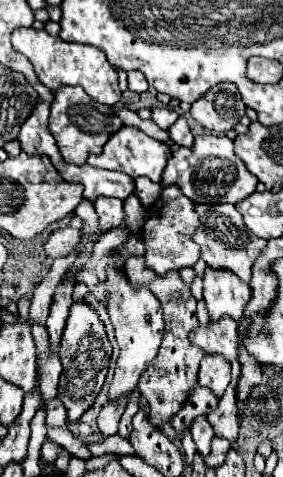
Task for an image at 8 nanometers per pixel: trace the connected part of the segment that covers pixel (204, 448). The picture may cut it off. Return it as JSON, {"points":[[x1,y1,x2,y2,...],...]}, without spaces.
{"points":[[198,416,192,422,192,438,194,438,198,454,208,456,210,454,210,440,214,438,214,430,212,430,210,422,204,416]]}

